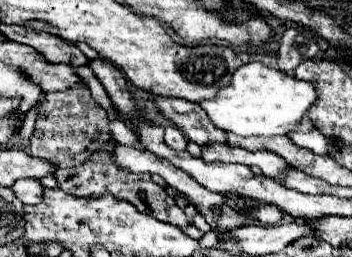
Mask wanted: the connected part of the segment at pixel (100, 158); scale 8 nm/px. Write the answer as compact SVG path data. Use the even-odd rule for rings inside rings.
M103 146L101 150L93 152L93 156L81 164L81 166L73 166L73 168L59 168L57 170L57 182L59 188L63 188L65 192L73 194L73 196L103 196L103 194L111 194L119 200L127 200L131 202L139 212L145 212L161 222L167 224L175 224L179 228L187 228L189 220L185 216L185 212L175 204L175 200L167 194L167 190L155 182L149 180L149 174L133 174L129 170L121 170L117 168L111 158L109 158L109 146Z

